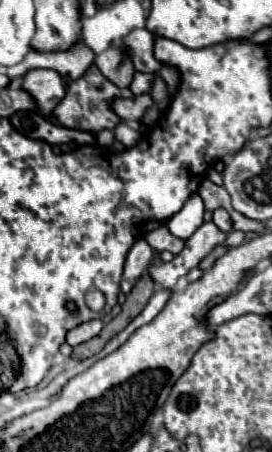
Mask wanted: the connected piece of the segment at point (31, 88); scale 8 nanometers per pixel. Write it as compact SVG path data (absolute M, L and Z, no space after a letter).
M32 69L26 73L22 89L30 93L34 103L38 103L38 113L42 117L50 117L54 107L62 101L66 93L66 83L52 69Z

